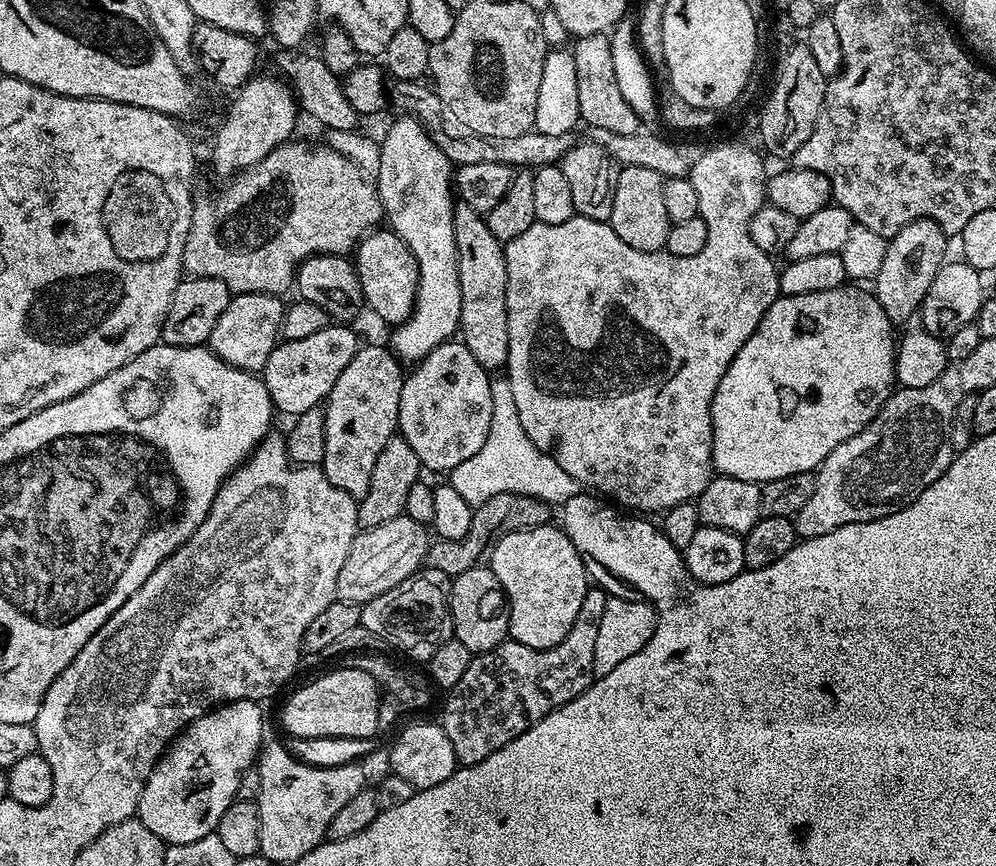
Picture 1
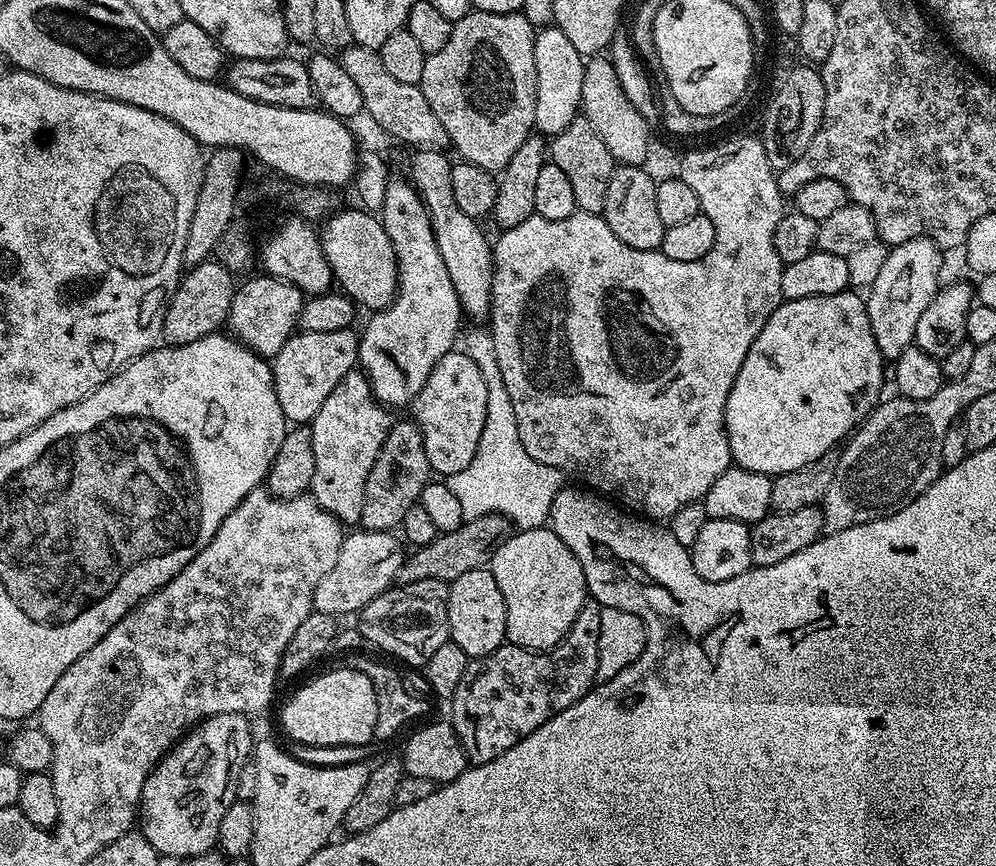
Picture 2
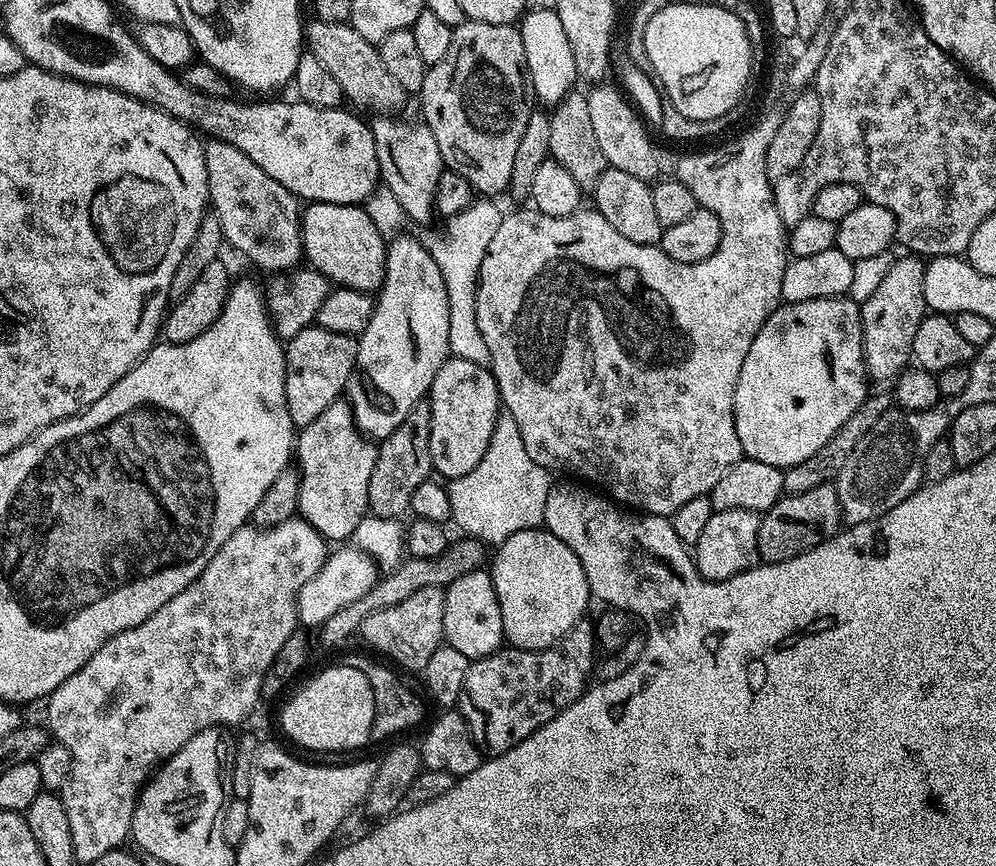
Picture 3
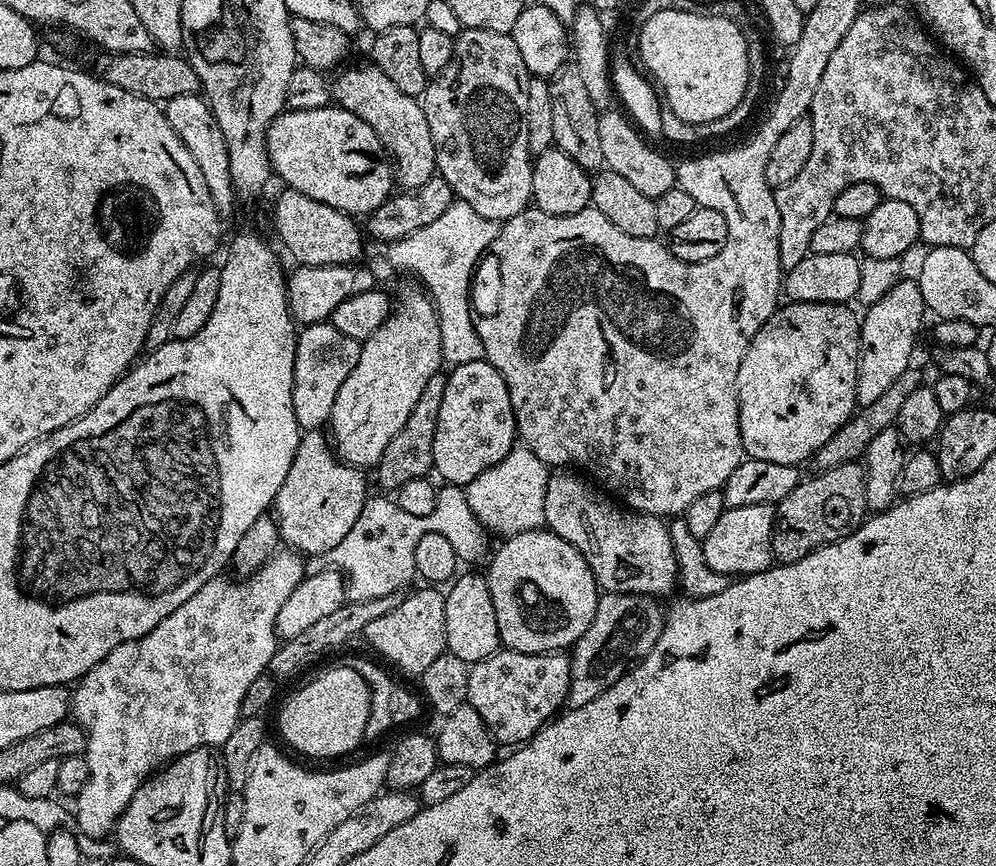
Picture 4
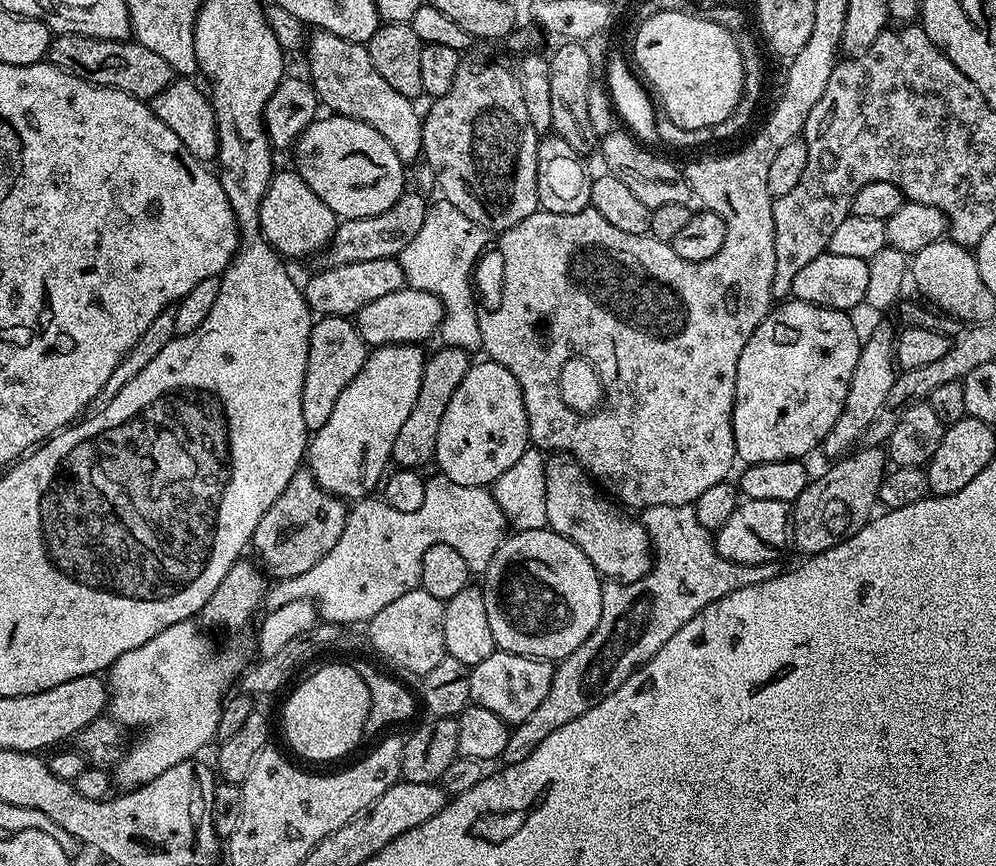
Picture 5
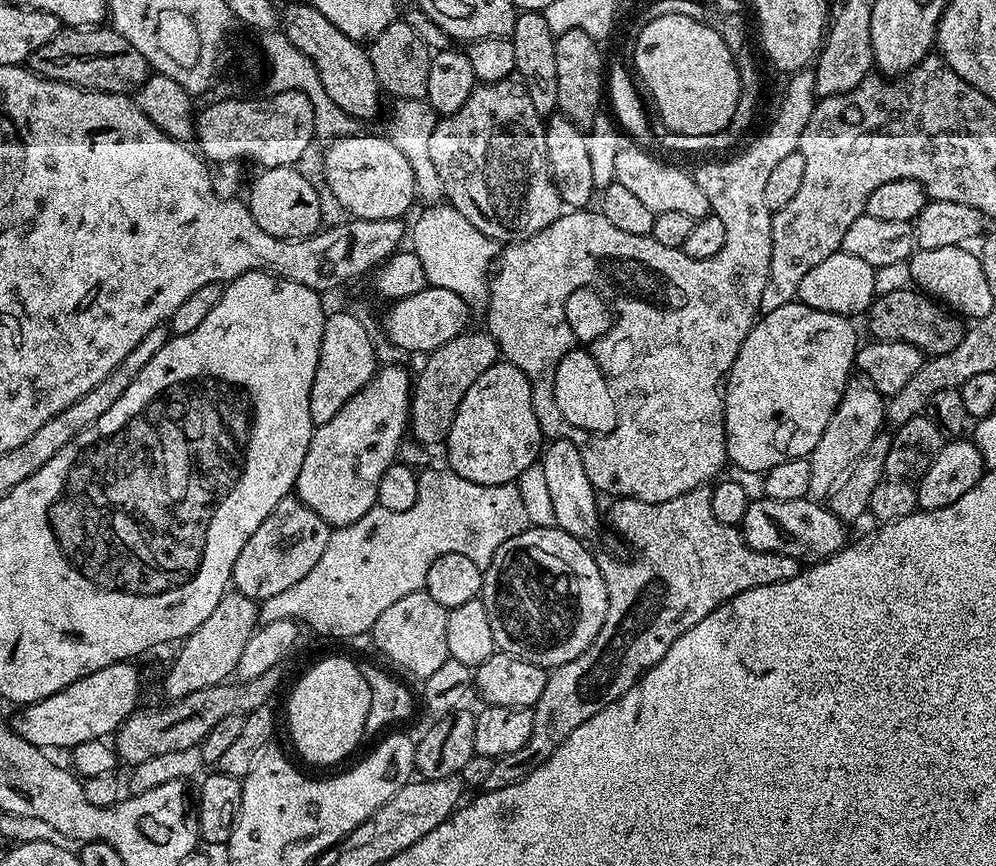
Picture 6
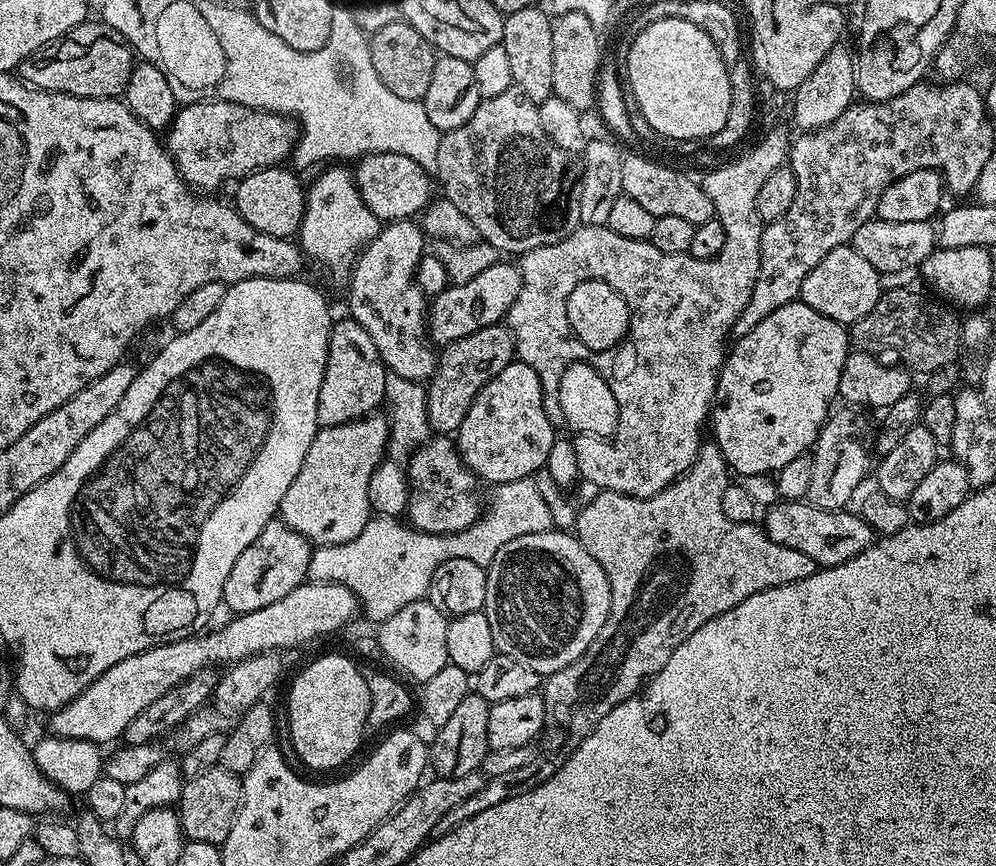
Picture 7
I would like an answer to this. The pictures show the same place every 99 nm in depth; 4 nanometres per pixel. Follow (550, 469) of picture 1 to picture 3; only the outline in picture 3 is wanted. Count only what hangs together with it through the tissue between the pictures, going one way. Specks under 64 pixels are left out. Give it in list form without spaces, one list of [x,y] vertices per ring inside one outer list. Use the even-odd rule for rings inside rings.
[[[476,198],[462,214],[447,217],[441,232],[432,232],[423,237],[429,254],[442,270],[442,278],[446,282],[446,294],[450,306],[450,342],[448,350],[452,356],[469,360],[485,366],[490,362],[490,350],[486,350],[486,341],[482,339],[482,330],[478,330],[478,314],[476,313],[476,286],[480,282],[480,267],[486,254],[486,246],[490,246],[498,226],[502,226],[506,215],[505,209],[496,205],[492,198]],[[501,414],[496,419],[490,446],[486,446],[486,454],[482,454],[482,462],[478,462],[478,466],[474,466],[470,474],[462,474],[456,480],[447,481],[452,511],[451,523],[457,524],[464,531],[461,533],[465,537],[478,540],[485,546],[499,546],[506,542],[506,538],[510,538],[510,534],[518,534],[518,530],[530,530],[543,525],[546,498],[553,483],[549,469],[538,466],[538,462],[534,462],[534,458],[526,454],[526,445],[522,443],[522,434],[518,434],[518,425],[514,423],[514,418]]]

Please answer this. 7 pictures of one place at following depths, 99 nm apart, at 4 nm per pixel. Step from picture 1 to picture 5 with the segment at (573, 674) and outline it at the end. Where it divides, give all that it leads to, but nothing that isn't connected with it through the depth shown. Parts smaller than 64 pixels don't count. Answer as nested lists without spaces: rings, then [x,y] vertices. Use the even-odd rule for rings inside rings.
[[[499,650],[492,652],[490,658],[471,665],[470,678],[471,703],[477,708],[491,710],[510,726],[526,722],[538,705],[550,694],[550,682],[554,668],[547,660],[536,660],[533,656],[519,656]]]

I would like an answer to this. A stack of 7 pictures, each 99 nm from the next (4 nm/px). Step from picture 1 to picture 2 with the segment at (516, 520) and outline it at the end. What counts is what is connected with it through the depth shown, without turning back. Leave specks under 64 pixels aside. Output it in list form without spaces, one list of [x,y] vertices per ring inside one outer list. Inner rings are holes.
[[[486,514],[482,518],[465,520],[462,526],[458,526],[458,530],[441,532],[434,542],[405,555],[404,565],[398,570],[396,580],[400,584],[422,582],[423,580],[443,580],[445,582],[457,580],[469,570],[485,567],[489,563],[496,545],[507,540],[509,535],[510,522],[505,516]]]

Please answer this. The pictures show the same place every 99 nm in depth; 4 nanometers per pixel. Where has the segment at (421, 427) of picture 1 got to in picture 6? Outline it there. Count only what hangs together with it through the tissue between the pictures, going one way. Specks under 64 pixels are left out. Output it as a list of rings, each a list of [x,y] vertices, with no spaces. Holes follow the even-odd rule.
[[[497,362],[475,380],[474,386],[466,390],[462,402],[458,402],[458,410],[454,414],[454,422],[450,422],[450,434],[446,441],[447,467],[454,474],[466,478],[466,482],[478,482],[482,486],[510,484],[519,481],[520,475],[539,461],[545,444],[546,437],[538,426],[538,417],[534,415],[531,382],[526,374],[522,374],[522,370],[518,370],[518,366]]]

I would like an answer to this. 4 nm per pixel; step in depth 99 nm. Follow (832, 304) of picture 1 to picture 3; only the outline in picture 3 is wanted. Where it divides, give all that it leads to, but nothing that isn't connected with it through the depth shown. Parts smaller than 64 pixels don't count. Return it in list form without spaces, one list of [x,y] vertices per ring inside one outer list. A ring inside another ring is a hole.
[[[831,296],[830,298],[818,298],[810,302],[794,302],[793,304],[781,303],[774,314],[758,330],[753,344],[750,346],[750,354],[746,354],[746,362],[742,362],[742,374],[738,374],[738,386],[734,390],[734,426],[738,430],[738,442],[742,446],[744,456],[749,460],[758,462],[770,462],[770,466],[778,466],[785,469],[794,466],[798,462],[806,462],[813,454],[818,454],[830,438],[846,421],[850,414],[862,406],[862,402],[870,394],[869,381],[866,379],[864,370],[864,343],[862,342],[862,322],[860,321],[860,304],[842,296]]]

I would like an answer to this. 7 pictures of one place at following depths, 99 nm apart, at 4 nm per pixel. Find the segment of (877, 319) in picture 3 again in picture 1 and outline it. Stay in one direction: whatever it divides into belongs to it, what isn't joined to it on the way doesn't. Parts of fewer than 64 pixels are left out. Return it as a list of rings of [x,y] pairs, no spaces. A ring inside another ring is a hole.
[[[915,220],[902,226],[898,234],[890,237],[886,258],[882,258],[882,270],[878,270],[874,281],[874,295],[882,310],[886,310],[892,319],[893,325],[900,326],[903,320],[908,320],[911,316],[913,318],[920,312],[934,276],[946,261],[944,251],[948,244],[949,237],[944,235],[938,222],[933,220]]]

